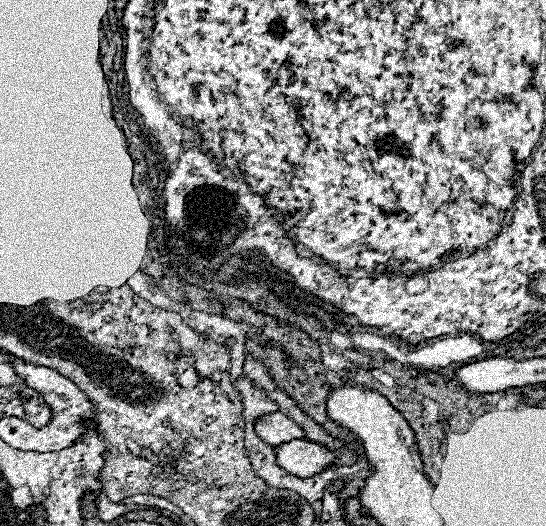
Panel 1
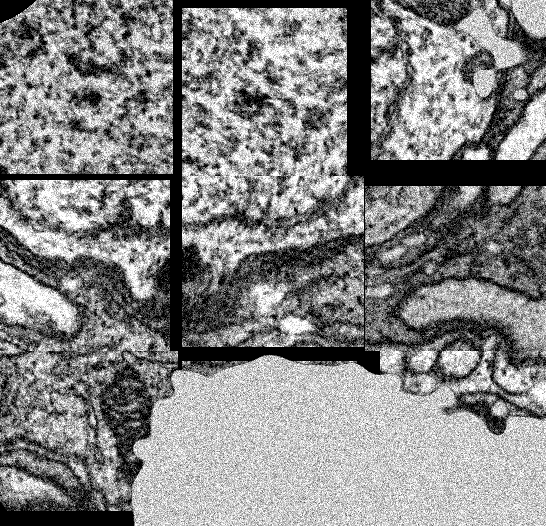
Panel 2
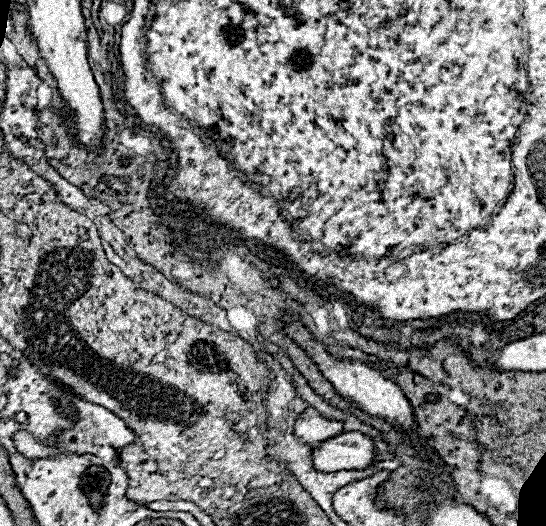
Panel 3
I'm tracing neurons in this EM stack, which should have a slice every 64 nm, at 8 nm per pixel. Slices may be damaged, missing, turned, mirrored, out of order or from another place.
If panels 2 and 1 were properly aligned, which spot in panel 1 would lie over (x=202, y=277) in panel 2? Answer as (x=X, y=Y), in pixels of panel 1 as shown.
(x=212, y=223)

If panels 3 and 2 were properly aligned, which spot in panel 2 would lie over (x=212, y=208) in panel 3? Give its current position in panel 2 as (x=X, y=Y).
(x=190, y=263)

